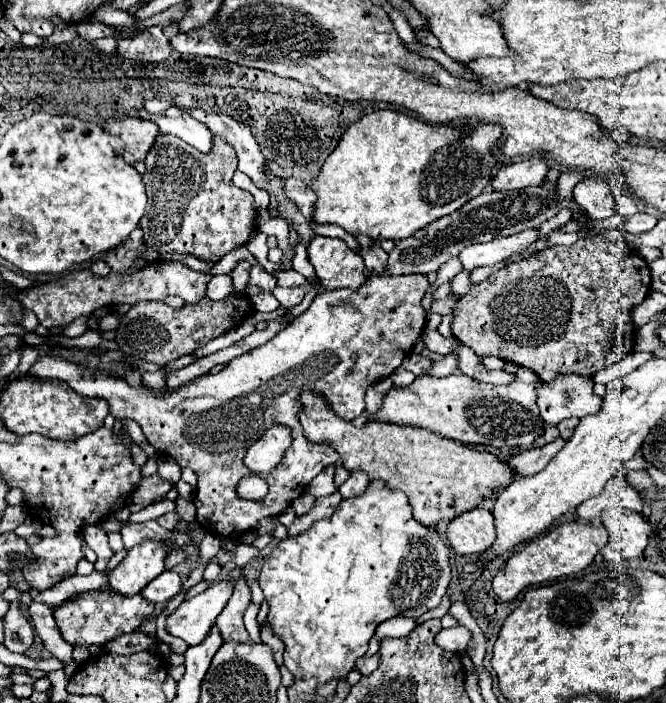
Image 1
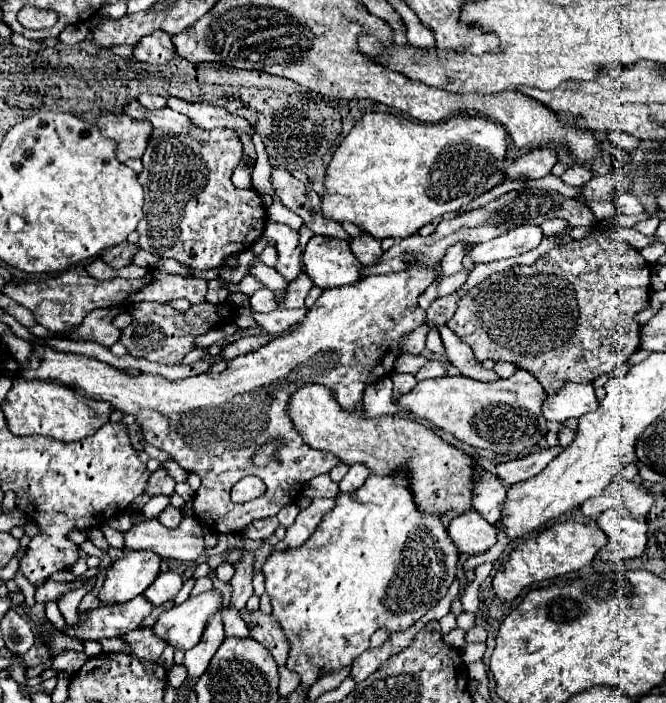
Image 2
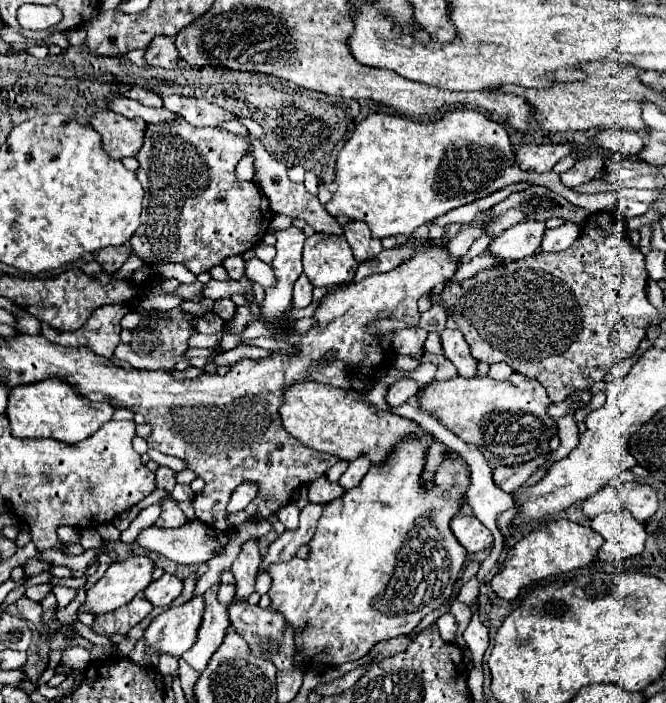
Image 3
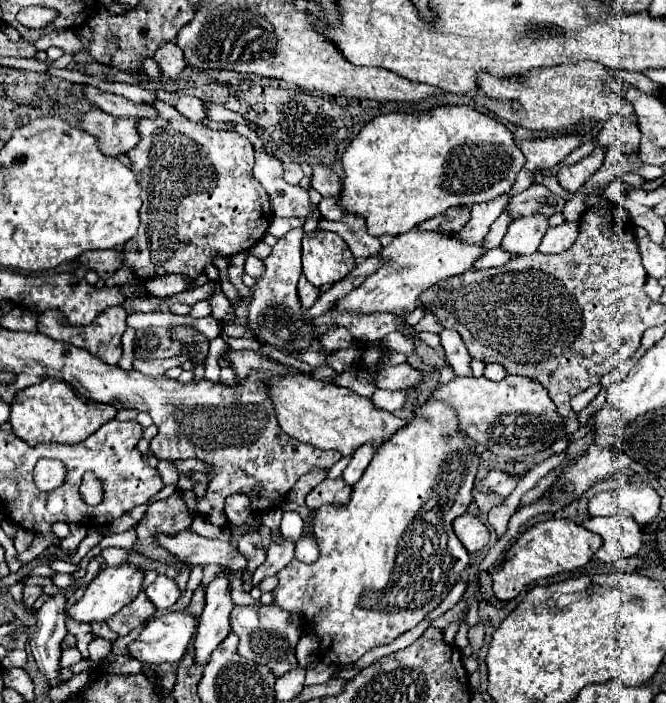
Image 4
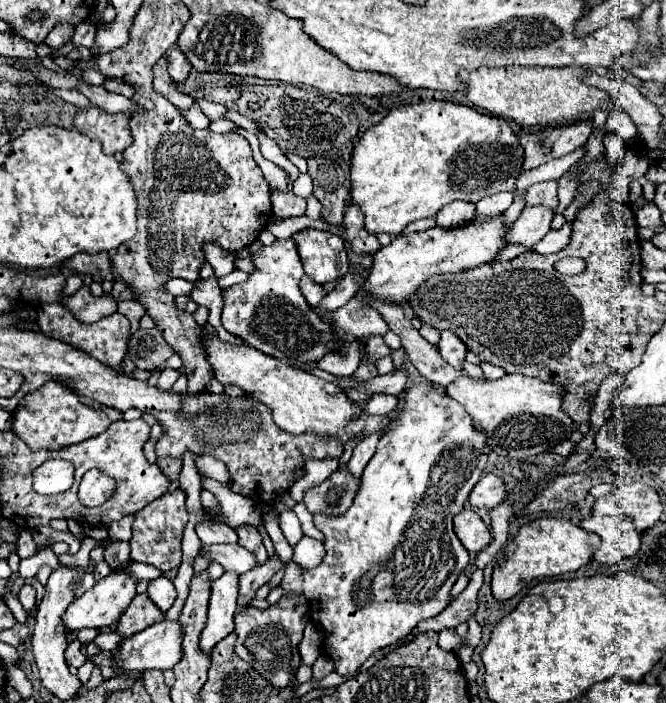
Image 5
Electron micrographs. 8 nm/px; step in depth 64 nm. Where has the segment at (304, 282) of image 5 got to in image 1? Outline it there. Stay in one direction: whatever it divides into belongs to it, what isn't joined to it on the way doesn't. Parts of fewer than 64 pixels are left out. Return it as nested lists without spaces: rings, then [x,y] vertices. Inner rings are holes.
[[[276,286],[272,290],[272,294],[280,302],[280,306],[284,306],[284,308],[292,308],[292,306],[300,304],[302,298],[304,298],[304,290],[302,288],[280,288],[280,286]]]

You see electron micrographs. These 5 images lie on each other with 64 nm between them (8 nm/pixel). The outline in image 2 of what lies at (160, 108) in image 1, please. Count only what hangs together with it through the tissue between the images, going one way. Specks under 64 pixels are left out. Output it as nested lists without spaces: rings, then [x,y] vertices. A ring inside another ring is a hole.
[[[140,94],[138,96],[138,102],[150,110],[158,110],[158,108],[164,108],[166,106],[166,98],[162,96],[154,96],[154,94]]]

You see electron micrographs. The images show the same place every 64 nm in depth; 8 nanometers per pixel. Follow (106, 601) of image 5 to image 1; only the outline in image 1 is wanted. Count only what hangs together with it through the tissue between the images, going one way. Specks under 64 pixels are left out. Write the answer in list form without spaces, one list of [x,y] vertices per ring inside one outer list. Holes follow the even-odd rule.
[[[144,540],[128,550],[126,558],[110,572],[110,586],[124,596],[138,594],[150,580],[166,570],[170,544],[160,540]]]

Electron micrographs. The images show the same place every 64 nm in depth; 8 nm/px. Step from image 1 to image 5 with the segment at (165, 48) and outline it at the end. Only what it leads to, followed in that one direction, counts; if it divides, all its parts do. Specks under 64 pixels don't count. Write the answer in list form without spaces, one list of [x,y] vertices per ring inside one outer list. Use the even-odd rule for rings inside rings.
[[[178,46],[168,48],[166,54],[164,54],[164,58],[168,60],[168,74],[172,76],[172,80],[176,80],[176,82],[186,80],[186,76],[190,74],[190,68],[192,68],[192,66],[188,64],[188,60],[186,60],[186,56],[180,52],[180,48],[178,48]]]

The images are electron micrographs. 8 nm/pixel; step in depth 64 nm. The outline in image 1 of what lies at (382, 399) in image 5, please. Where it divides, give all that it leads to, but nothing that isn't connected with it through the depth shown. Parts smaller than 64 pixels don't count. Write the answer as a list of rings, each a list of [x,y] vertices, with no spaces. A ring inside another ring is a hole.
[[[398,368],[390,376],[393,384],[396,386],[408,386],[408,384],[414,382],[414,378],[416,378],[416,376],[414,376],[412,372],[406,370],[406,368]]]

